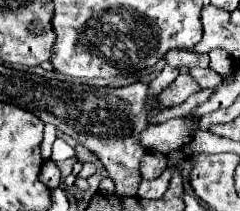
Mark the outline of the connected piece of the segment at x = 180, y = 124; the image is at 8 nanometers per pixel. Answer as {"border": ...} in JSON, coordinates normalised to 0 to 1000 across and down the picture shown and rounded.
{"border":[[[763,555],[704,564],[671,592],[629,592],[588,640],[588,687],[613,697],[621,716],[663,716],[663,725],[696,735],[704,716],[763,697],[763,668],[796,640],[788,592],[796,583]]]}

